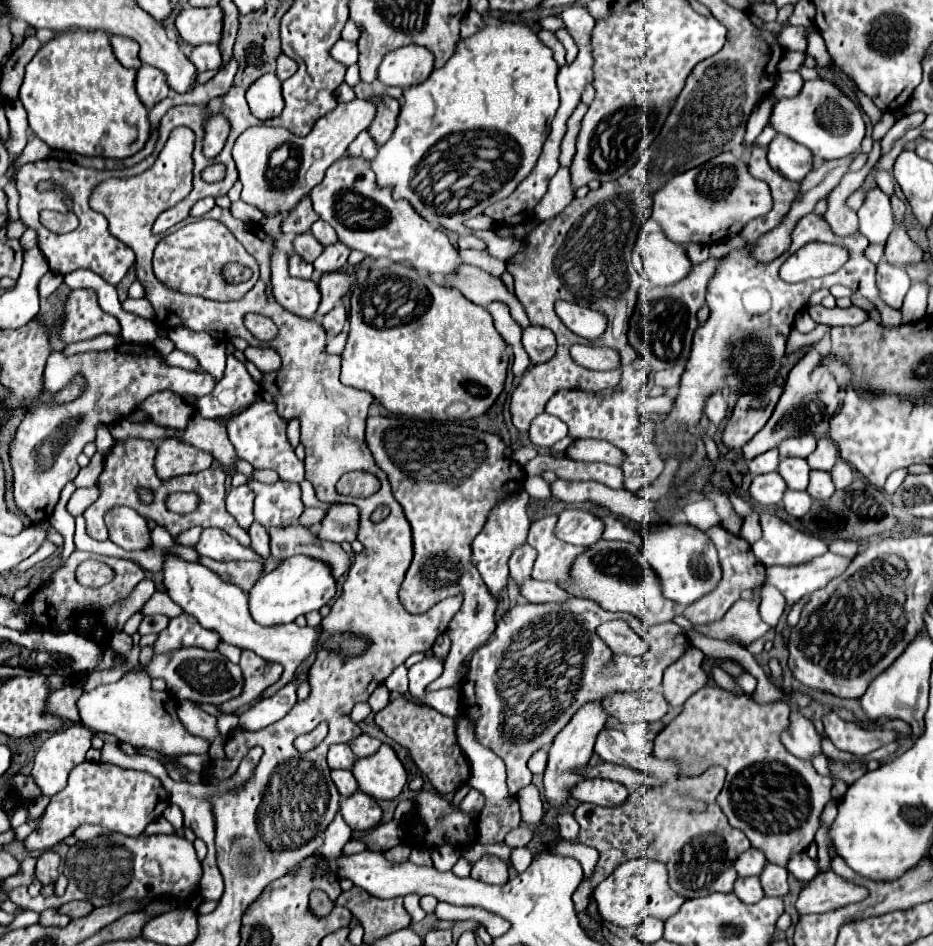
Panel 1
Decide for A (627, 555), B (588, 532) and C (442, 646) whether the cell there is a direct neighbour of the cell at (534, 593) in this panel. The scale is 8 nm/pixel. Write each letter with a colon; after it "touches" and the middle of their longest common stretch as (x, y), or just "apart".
A: touches (563, 589)
B: apart
C: apart

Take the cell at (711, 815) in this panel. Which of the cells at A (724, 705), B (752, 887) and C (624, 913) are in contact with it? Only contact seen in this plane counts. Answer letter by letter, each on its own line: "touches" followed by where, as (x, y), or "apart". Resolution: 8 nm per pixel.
A: touches (722, 809)
B: touches (733, 884)
C: touches (643, 859)

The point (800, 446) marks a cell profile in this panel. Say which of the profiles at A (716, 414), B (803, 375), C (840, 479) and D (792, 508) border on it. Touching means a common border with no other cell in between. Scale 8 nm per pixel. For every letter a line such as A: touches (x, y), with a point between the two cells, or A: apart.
A: apart
B: touches (795, 436)
C: apart
D: apart

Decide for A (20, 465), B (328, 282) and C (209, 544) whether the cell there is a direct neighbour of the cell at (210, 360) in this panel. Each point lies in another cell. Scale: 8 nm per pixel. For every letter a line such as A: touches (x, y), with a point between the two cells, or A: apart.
A: touches (210, 374)
B: apart
C: apart

